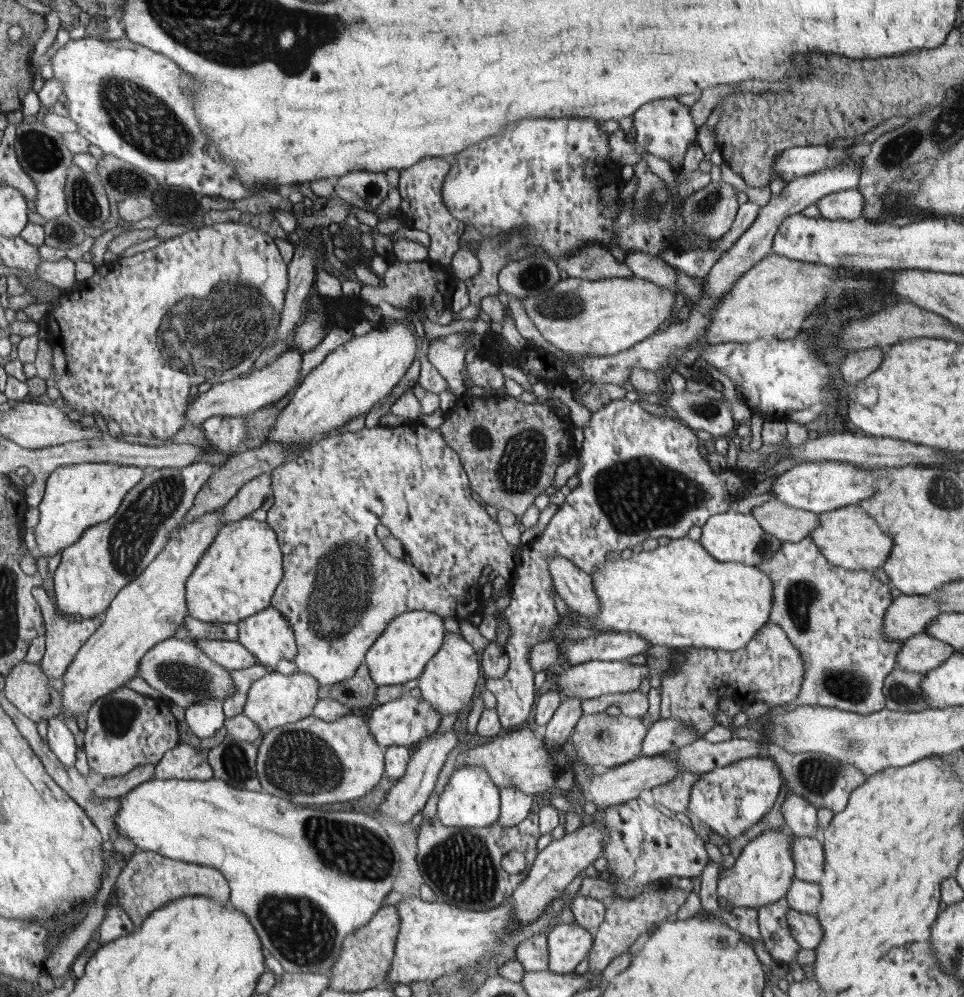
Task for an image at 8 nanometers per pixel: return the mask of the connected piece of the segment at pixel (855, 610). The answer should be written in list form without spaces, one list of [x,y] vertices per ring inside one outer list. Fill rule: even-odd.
[[[808,537],[797,543],[784,543],[770,559],[757,566],[764,570],[774,582],[774,605],[771,621],[783,627],[792,645],[800,651],[804,661],[804,680],[796,698],[788,704],[770,708],[767,714],[752,720],[763,728],[768,719],[776,713],[784,713],[798,705],[818,705],[836,707],[840,710],[858,714],[870,714],[885,708],[886,698],[883,694],[886,677],[896,668],[896,655],[904,641],[884,638],[882,621],[893,598],[890,587],[874,576],[872,571],[859,571],[834,566],[818,550],[816,542]]]

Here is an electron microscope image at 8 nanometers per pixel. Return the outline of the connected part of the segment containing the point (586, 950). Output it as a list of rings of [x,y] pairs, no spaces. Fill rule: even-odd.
[[[560,923],[547,933],[550,950],[550,973],[566,975],[590,954],[594,947],[594,935],[578,923]]]

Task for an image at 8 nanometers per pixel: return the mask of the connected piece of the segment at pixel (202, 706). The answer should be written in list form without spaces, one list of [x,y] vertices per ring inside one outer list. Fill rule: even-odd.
[[[212,698],[186,708],[185,721],[195,738],[210,738],[223,727],[227,717],[222,703],[222,700]]]

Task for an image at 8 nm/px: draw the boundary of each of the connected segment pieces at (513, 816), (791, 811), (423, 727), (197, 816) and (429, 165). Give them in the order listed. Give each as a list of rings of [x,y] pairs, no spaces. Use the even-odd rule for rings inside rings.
[[[508,786],[508,788],[502,789],[501,796],[502,812],[497,820],[501,827],[520,824],[533,810],[533,795],[524,794],[524,792]]]
[[[788,792],[782,803],[782,814],[786,820],[785,826],[792,830],[796,837],[821,836],[818,828],[818,808],[812,806],[805,798]]]
[[[405,693],[402,697],[381,704],[374,709],[370,714],[368,726],[371,728],[371,734],[375,736],[376,742],[384,749],[389,746],[412,747],[427,737],[431,737],[437,731],[442,716],[443,714],[423,697],[415,698],[409,693]]]
[[[150,778],[142,784],[136,785],[130,792],[120,796],[119,814],[116,818],[120,835],[131,838],[135,842],[137,851],[152,851],[164,855],[168,858],[186,861],[197,865],[211,866],[223,874],[224,878],[231,886],[230,905],[236,910],[242,910],[251,919],[252,926],[258,932],[262,946],[274,956],[274,958],[284,967],[284,971],[292,974],[314,973],[328,976],[334,969],[335,962],[338,962],[342,954],[343,942],[348,936],[360,930],[368,921],[372,921],[378,913],[380,902],[384,896],[390,892],[394,878],[400,868],[400,855],[398,848],[392,840],[386,836],[378,820],[366,816],[366,812],[344,812],[344,811],[320,811],[310,809],[309,806],[300,806],[290,799],[278,798],[268,792],[240,790],[230,783],[218,778],[208,780],[180,780],[178,778],[168,778],[154,780]]]
[[[426,157],[410,168],[399,171],[399,189],[401,195],[400,209],[412,229],[427,232],[430,236],[429,260],[440,262],[441,265],[450,265],[452,258],[459,250],[460,236],[464,234],[464,222],[456,220],[442,202],[442,183],[446,173],[450,171],[448,157]]]

